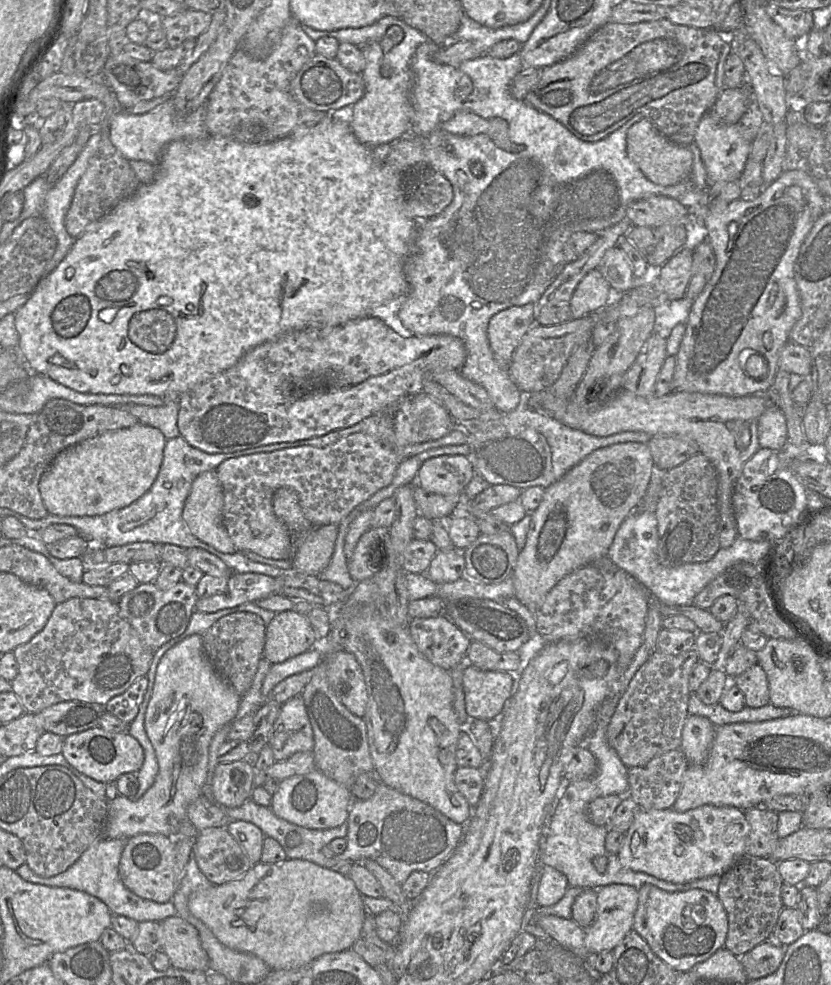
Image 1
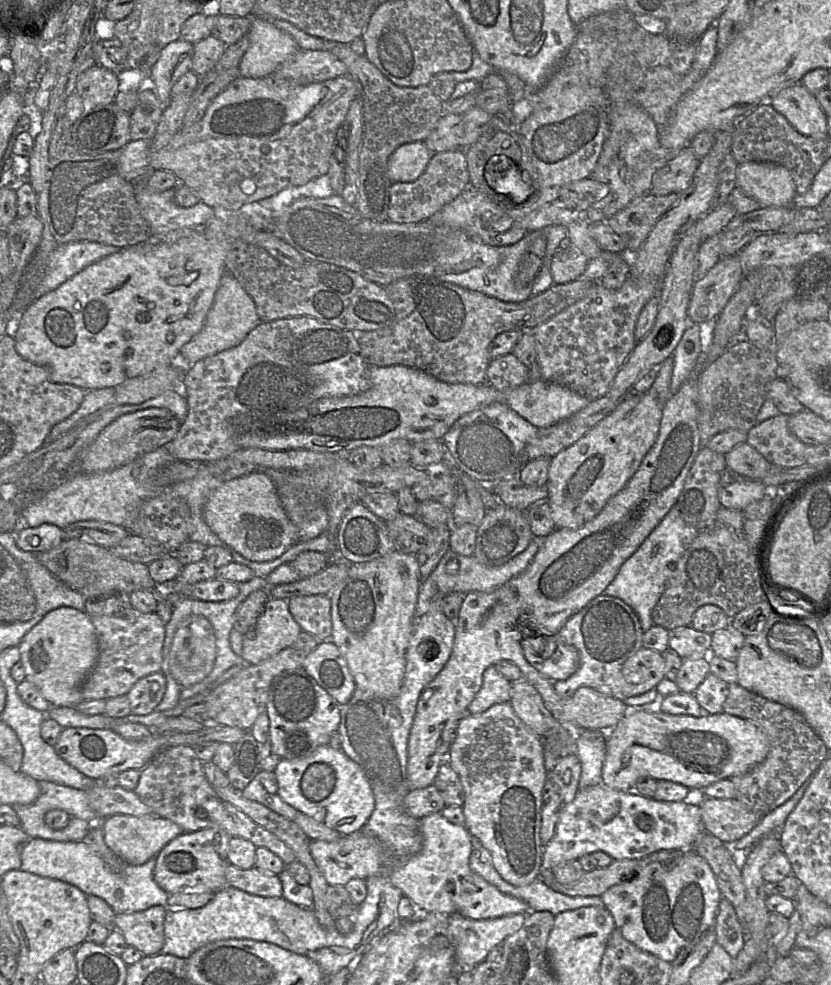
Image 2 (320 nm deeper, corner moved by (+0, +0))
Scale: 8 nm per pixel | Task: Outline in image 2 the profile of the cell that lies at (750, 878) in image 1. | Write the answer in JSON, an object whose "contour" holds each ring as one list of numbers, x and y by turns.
{"contour":[[721,898,714,924,716,943,734,959,742,950,745,934,736,911,726,898]]}

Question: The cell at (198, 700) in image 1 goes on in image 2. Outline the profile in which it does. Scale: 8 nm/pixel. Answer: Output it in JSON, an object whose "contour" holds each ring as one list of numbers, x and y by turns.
{"contour":[[201,615,186,617,177,627,169,652,169,670,182,688,203,681,212,671,216,659,216,638,207,618]]}

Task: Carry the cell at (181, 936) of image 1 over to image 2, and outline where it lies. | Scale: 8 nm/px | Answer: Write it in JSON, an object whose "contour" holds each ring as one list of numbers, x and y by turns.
{"contour":[[153,906,147,910,118,914,113,926,119,930,128,946,135,947,144,956,153,956,161,952,164,937,164,921,169,906]]}

